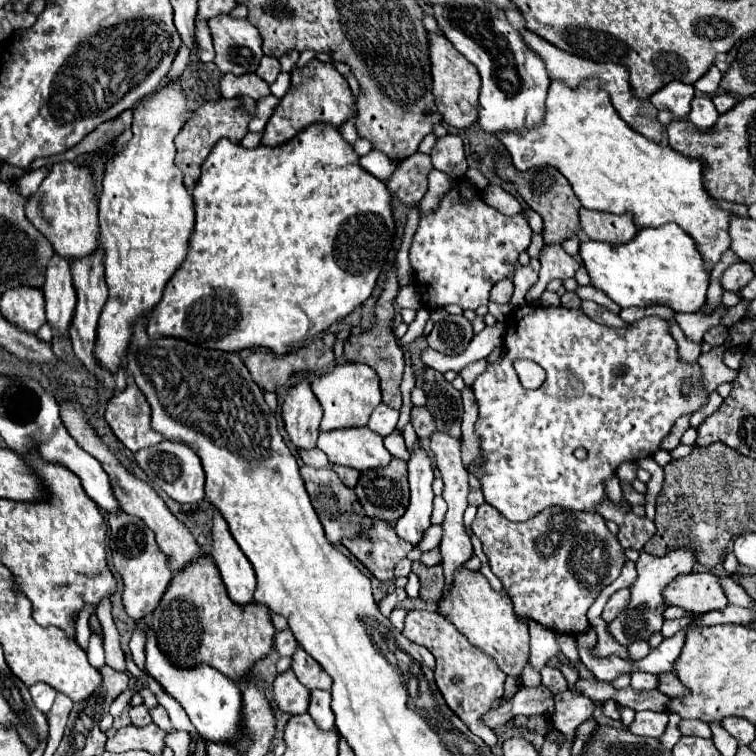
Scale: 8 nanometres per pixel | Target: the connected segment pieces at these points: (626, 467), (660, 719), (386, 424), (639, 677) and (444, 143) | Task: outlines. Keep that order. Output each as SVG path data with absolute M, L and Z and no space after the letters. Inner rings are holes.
M635 461L623 463L623 465L617 469L617 477L619 477L619 481L631 485L631 483L637 479L637 463L635 463Z
M639 711L635 715L635 721L631 723L629 731L635 735L645 735L645 737L655 737L659 739L667 727L667 713L657 713L657 711Z
M381 403L373 413L371 413L371 419L367 423L367 427L371 427L375 433L387 437L393 433L395 425L399 421L399 411L387 407L385 403Z
M635 673L631 677L631 687L637 691L651 691L659 687L659 675L653 673Z
M443 135L437 139L433 151L431 151L431 161L435 169L447 173L449 177L461 177L467 171L467 161L463 153L463 141L457 135Z

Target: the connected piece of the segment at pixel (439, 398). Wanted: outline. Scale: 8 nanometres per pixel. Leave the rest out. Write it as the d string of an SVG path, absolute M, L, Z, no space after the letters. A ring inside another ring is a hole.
M425 367L423 371L421 389L427 397L425 409L435 417L437 431L459 439L463 419L463 403L459 391L443 377L443 373L431 367Z

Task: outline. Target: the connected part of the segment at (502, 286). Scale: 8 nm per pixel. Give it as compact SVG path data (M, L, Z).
M503 279L503 281L497 281L495 283L495 287L491 289L491 297L489 299L493 303L505 305L505 303L509 303L511 295L513 295L513 281L511 279Z

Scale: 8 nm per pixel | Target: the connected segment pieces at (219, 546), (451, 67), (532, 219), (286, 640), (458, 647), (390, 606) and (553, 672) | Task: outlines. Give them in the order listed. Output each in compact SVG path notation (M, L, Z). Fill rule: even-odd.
M215 511L213 517L213 549L211 557L221 571L227 593L235 605L253 603L257 577L251 561L241 553L241 547L233 539L227 521Z
M431 33L431 75L433 75L433 95L443 123L455 129L469 129L479 115L479 73L471 61L467 61L443 35Z
M530 208L523 209L522 213L529 219L529 225L533 232L541 235L543 233L543 221L540 215Z
M283 629L275 635L275 651L279 653L279 657L291 657L297 649L297 641L293 637L293 633L289 629Z
M409 611L405 617L403 635L409 641L427 647L433 653L433 657L437 661L435 683L437 683L439 691L443 693L447 705L463 719L463 723L467 727L473 729L473 733L483 737L487 743L495 743L495 733L481 721L481 717L491 709L491 703L503 695L503 685L505 685L507 675L495 663L491 663L489 657L483 657L483 653L479 653L479 649L475 649L455 629L455 625L451 621L447 621L443 615L439 615L437 612Z
M401 587L401 589L395 589L393 593L389 593L383 601L381 601L381 605L379 605L379 609L381 609L381 613L385 615L385 617L389 617L389 613L401 603L401 601L405 601L407 599L407 593L405 593L405 587Z
M545 667L543 671L541 671L541 683L545 685L545 687L549 687L553 693L563 693L563 691L567 691L567 681L565 681L565 677L563 677L563 673L559 671L559 669L553 669L553 667Z

